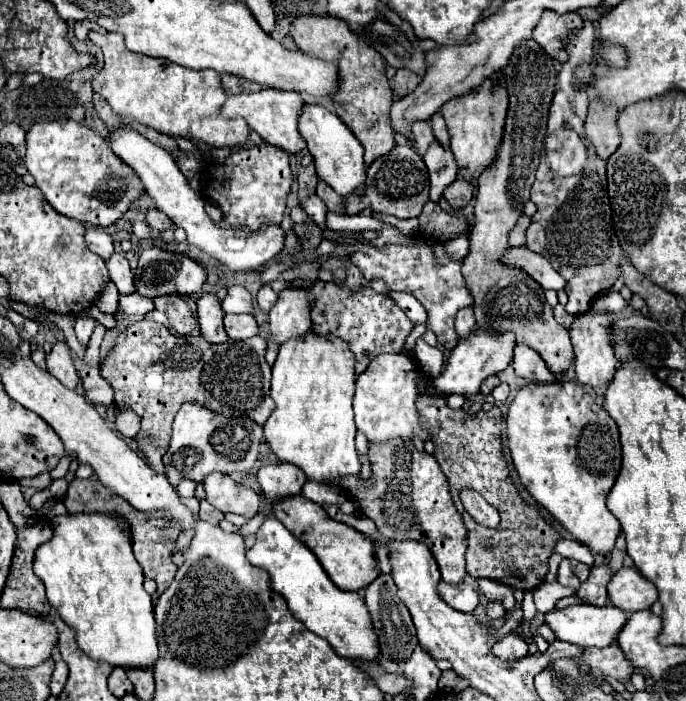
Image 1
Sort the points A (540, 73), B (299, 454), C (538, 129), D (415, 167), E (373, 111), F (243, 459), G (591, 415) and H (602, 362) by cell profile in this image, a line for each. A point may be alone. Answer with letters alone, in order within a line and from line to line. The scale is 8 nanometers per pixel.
A C
B
D
E
F
G
H

